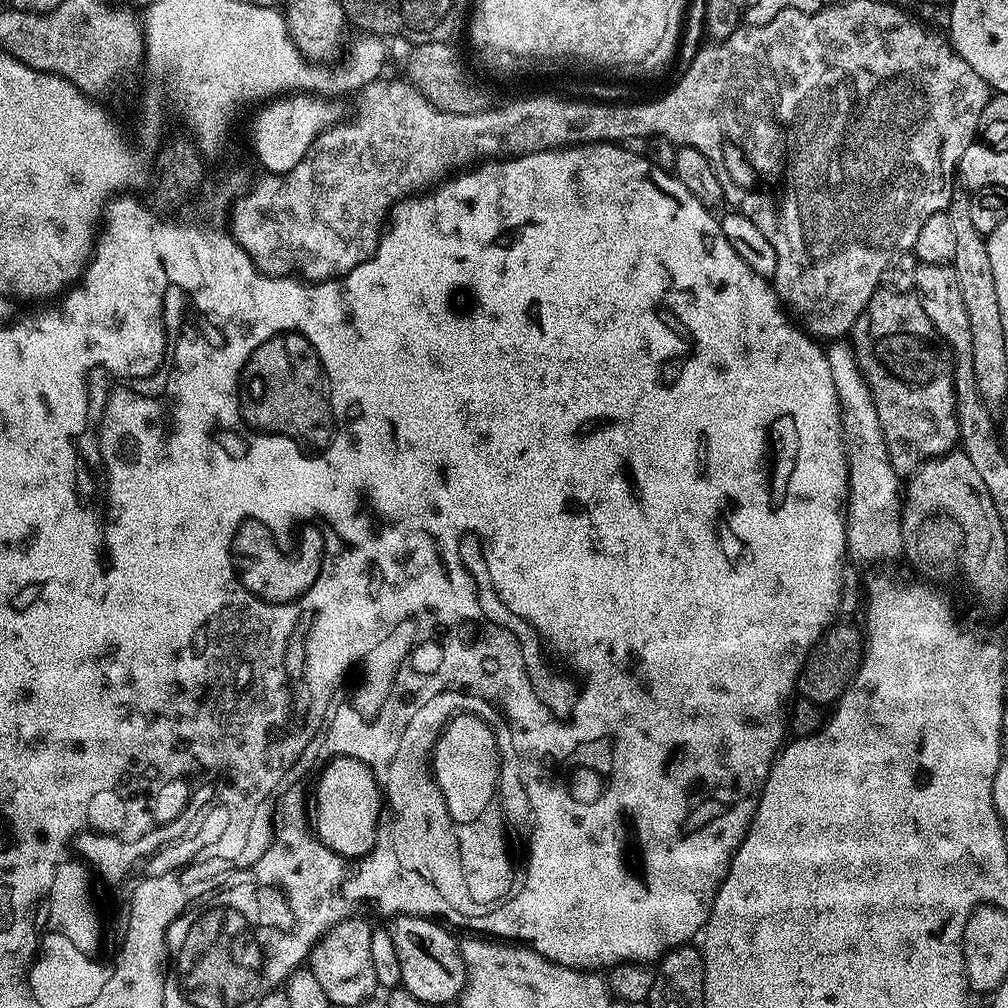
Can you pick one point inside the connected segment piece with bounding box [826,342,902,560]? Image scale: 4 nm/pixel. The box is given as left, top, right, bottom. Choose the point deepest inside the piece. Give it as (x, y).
(874, 490)

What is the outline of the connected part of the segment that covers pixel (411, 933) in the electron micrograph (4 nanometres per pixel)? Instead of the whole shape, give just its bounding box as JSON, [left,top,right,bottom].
[390,914,468,1006]

